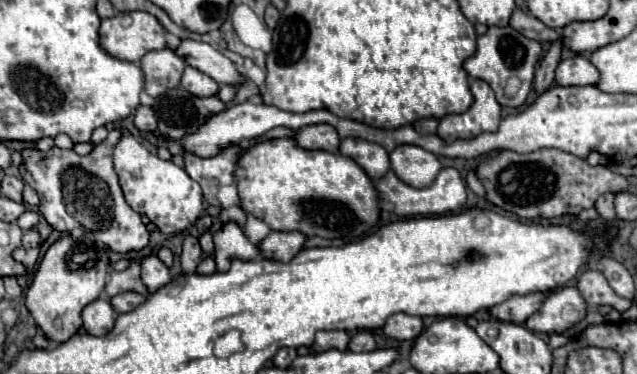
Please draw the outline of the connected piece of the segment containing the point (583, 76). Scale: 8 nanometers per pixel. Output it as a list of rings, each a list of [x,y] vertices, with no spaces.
[[[575,54],[559,62],[555,70],[555,84],[559,86],[587,86],[597,84],[599,72],[583,54]]]

